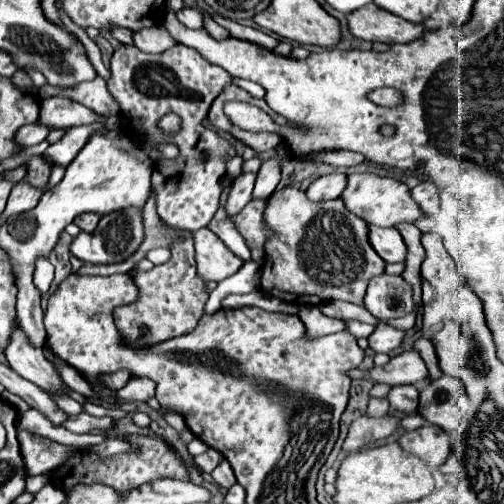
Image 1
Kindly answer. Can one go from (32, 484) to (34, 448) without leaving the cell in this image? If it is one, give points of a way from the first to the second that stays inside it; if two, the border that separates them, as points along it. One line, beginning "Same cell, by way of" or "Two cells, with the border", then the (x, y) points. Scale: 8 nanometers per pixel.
Two cells, with the border (26, 477), (42, 475), (43, 473), (48, 472), (52, 473)

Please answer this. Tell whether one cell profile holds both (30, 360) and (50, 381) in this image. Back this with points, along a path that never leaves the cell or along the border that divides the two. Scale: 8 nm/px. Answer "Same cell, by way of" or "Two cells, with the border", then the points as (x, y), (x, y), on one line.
Same cell, by way of (39, 370)

